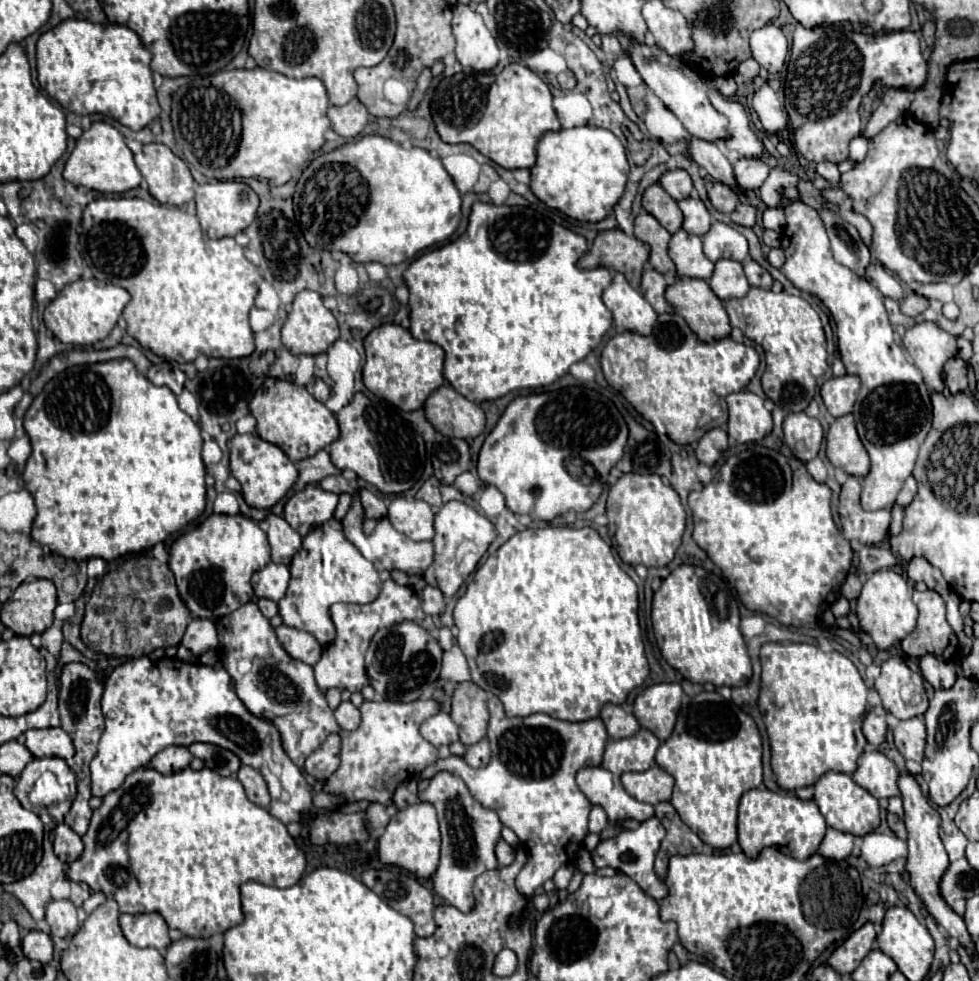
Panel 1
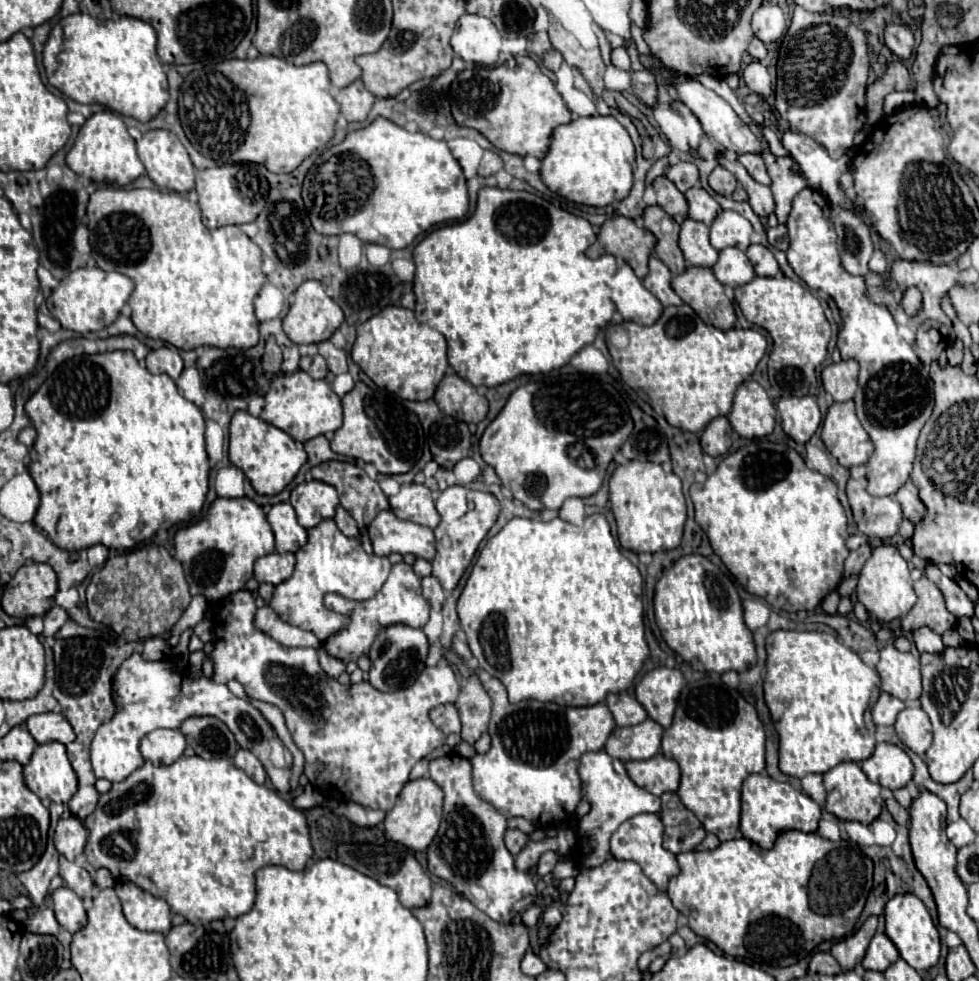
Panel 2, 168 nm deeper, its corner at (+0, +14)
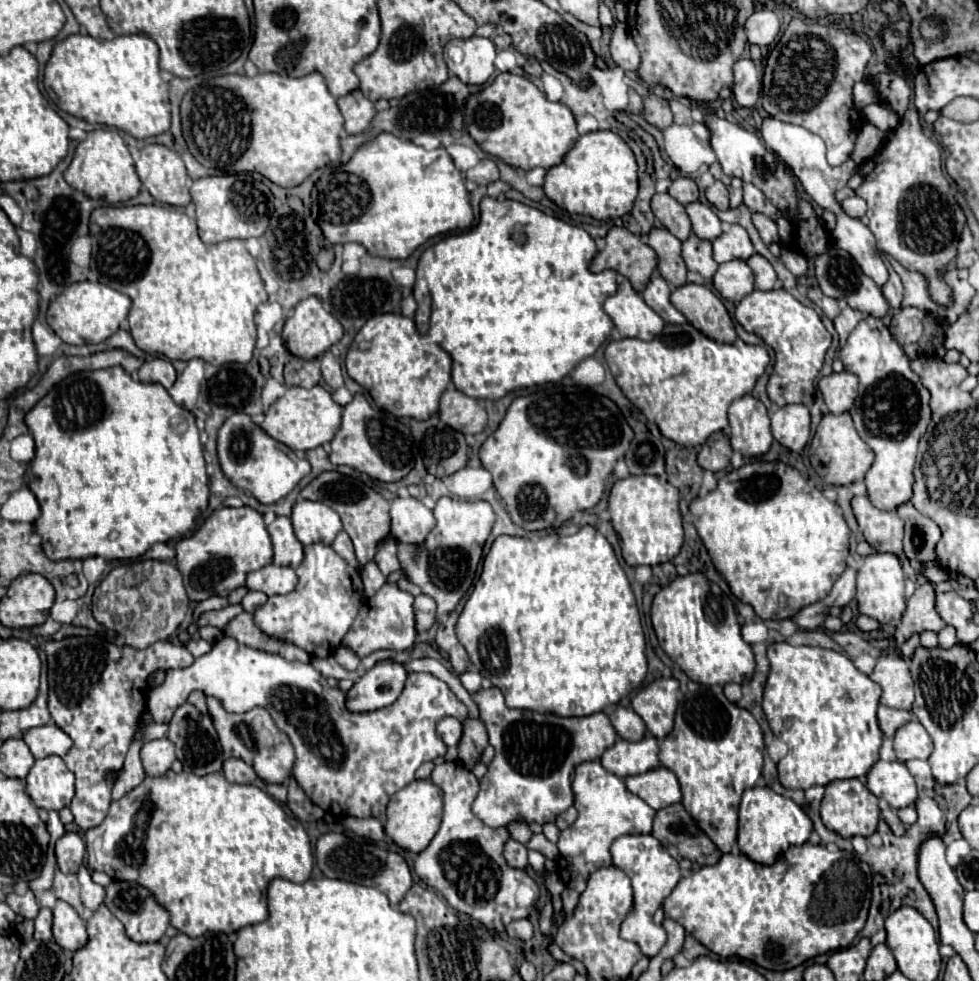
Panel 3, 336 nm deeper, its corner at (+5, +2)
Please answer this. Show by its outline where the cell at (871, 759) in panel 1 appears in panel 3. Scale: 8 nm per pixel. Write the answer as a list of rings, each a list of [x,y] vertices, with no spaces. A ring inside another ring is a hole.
[[[878,761],[868,773],[868,789],[894,809],[914,805],[918,799],[914,777],[900,761]]]

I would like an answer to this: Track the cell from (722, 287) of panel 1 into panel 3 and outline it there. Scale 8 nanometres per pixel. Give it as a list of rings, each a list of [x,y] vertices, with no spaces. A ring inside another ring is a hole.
[[[746,261],[722,263],[712,279],[714,289],[728,301],[738,303],[754,291],[754,275]]]

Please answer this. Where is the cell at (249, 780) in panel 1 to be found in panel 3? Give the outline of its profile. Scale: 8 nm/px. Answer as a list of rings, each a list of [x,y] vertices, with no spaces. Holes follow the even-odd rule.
[[[226,759],[224,765],[222,765],[222,771],[224,771],[224,777],[230,781],[230,783],[252,783],[256,779],[256,773],[252,769],[252,765],[244,763],[242,759]]]

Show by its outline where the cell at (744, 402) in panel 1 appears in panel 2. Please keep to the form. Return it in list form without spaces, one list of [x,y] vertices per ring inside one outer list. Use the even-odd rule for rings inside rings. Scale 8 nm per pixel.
[[[747,379],[739,385],[739,389],[735,391],[729,421],[731,427],[747,439],[765,437],[773,431],[775,407],[757,381]]]

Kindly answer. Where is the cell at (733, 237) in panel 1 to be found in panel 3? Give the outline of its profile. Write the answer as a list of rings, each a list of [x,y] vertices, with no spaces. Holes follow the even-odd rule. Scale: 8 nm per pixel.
[[[730,225],[724,229],[724,233],[712,241],[714,247],[714,261],[726,263],[734,259],[748,259],[754,255],[752,241],[740,225]]]

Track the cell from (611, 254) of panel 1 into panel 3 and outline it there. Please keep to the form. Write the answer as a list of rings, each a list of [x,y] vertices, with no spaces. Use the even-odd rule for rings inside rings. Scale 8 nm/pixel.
[[[612,227],[606,235],[606,247],[594,257],[590,271],[600,273],[614,269],[622,273],[638,293],[646,289],[652,271],[658,265],[658,255],[642,239],[626,227]]]

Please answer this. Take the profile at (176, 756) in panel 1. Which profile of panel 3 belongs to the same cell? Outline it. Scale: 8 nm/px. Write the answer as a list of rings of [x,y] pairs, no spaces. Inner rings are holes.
[[[168,739],[150,741],[140,749],[140,759],[142,759],[142,767],[146,775],[162,777],[162,773],[166,773],[176,759],[174,745]]]

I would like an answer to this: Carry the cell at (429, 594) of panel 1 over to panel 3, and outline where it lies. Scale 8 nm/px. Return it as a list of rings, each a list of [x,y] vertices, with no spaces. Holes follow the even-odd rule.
[[[418,595],[414,599],[414,617],[418,632],[429,630],[436,619],[436,601],[428,595]]]

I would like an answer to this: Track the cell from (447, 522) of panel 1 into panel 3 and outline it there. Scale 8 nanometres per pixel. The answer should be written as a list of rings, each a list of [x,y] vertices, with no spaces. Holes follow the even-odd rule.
[[[440,497],[434,507],[434,517],[436,517],[436,527],[430,531],[430,535],[424,539],[422,549],[418,551],[416,545],[398,545],[398,559],[400,559],[400,569],[406,575],[408,581],[418,585],[424,595],[430,595],[436,605],[438,605],[438,615],[448,615],[450,611],[456,609],[458,601],[466,595],[466,591],[472,587],[478,563],[482,559],[482,549],[484,543],[492,531],[494,523],[494,511],[490,503],[486,501],[462,501],[462,499],[452,499],[452,497]]]

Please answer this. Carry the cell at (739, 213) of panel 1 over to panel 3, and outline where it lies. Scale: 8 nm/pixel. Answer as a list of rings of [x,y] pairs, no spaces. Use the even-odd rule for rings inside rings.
[[[732,179],[728,191],[730,191],[730,207],[742,205],[742,181],[740,179]]]

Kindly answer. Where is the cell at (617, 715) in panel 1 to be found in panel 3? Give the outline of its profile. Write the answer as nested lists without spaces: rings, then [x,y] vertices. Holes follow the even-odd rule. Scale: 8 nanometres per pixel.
[[[616,707],[616,711],[610,715],[610,721],[616,733],[626,741],[640,741],[648,733],[642,717],[630,707]]]

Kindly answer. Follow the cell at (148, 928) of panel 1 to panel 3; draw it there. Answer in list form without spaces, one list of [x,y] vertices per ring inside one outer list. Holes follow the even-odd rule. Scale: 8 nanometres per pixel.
[[[110,881],[110,885],[106,887],[106,899],[104,905],[124,923],[126,933],[132,941],[140,941],[140,943],[152,943],[152,941],[160,941],[160,937],[166,933],[166,927],[170,925],[170,913],[156,903],[154,895],[138,885],[138,883],[130,883],[130,881]]]

